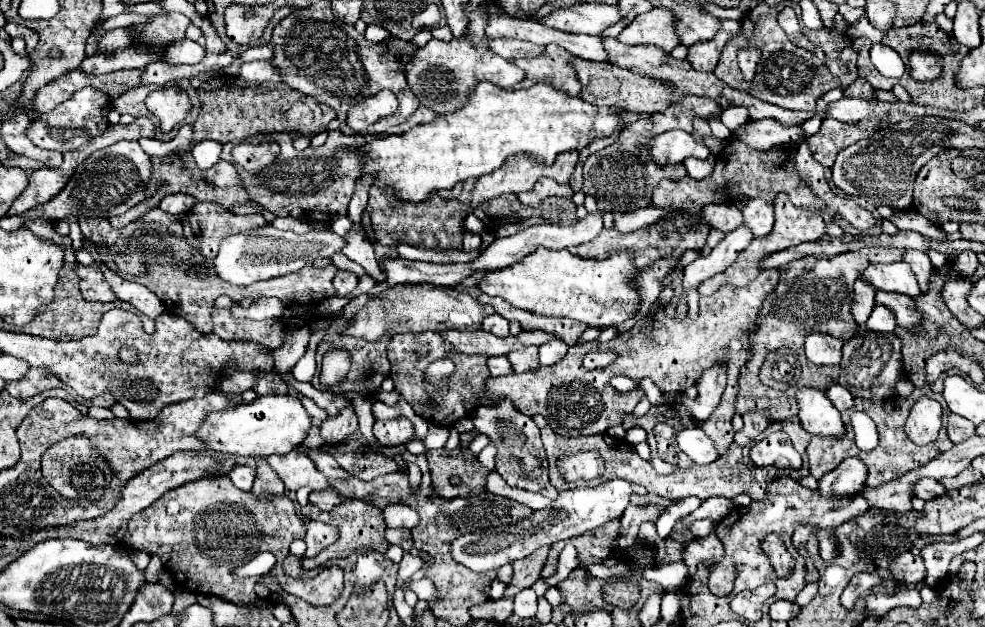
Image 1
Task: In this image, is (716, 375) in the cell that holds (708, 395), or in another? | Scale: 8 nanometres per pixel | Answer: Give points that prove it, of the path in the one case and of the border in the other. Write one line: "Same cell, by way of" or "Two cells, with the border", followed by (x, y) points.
Same cell, by way of (711, 385)

